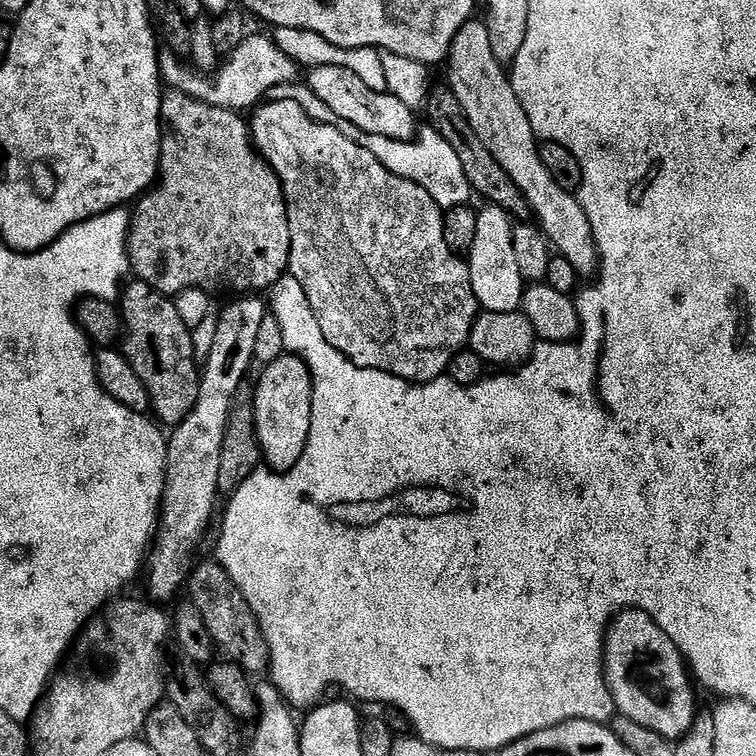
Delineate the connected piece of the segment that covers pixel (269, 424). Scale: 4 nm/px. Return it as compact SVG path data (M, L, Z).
M285 354L274 362L263 365L262 371L264 373L256 384L256 396L254 395L260 455L271 471L283 474L299 462L306 450L314 391L312 369L303 358Z

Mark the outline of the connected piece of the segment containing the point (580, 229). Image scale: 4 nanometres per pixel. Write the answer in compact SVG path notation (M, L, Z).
M469 20L454 38L446 61L447 83L482 146L494 154L498 166L502 166L526 198L529 213L533 217L536 215L535 223L548 237L549 245L558 255L566 258L566 262L570 262L581 277L595 277L600 267L600 255L596 253L590 222L579 199L573 193L562 190L562 186L550 178L550 170L542 166L540 144L530 126L530 118L526 118L526 110L522 110L522 102L518 102L518 94L514 94L505 65L500 64L498 58L494 58L494 50L490 50L487 23L480 21L479 24L478 20Z

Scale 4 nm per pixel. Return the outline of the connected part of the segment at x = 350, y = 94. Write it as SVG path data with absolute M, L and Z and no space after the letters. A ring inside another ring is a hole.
M322 65L311 69L307 75L308 89L331 110L337 121L353 124L368 135L381 135L383 138L410 141L416 136L417 113L404 102L398 102L398 98L394 98L387 91L370 90L353 71L342 66Z

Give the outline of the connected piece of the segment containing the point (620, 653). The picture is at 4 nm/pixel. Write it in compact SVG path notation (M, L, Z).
M630 608L621 612L608 625L608 634L604 638L604 678L608 682L608 689L619 715L634 718L634 722L639 722L641 726L646 726L673 742L681 740L690 730L698 705L696 692L692 689L694 680L690 675L689 665L674 646L674 642L661 630L657 620L650 618L648 612Z

